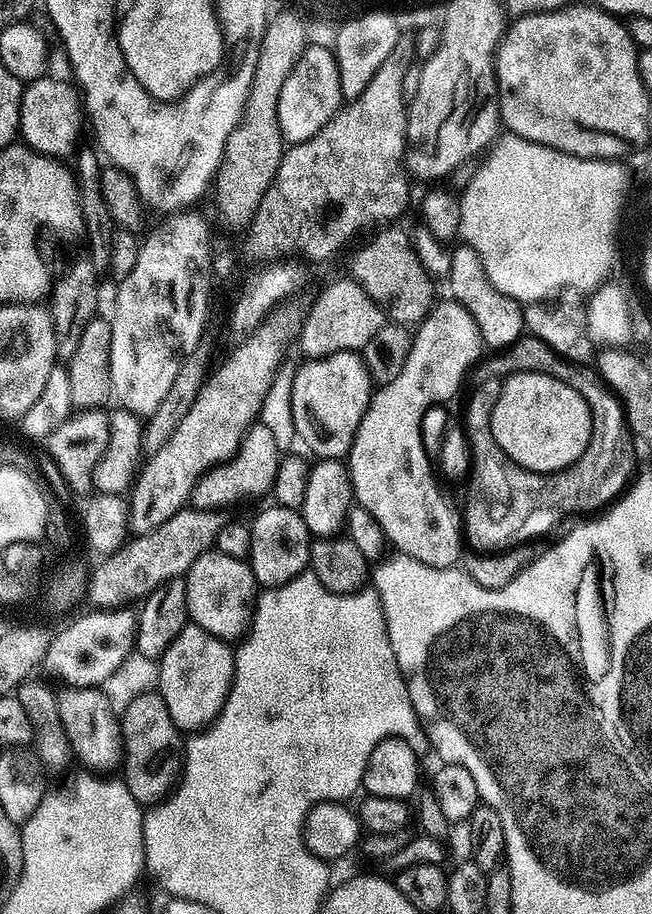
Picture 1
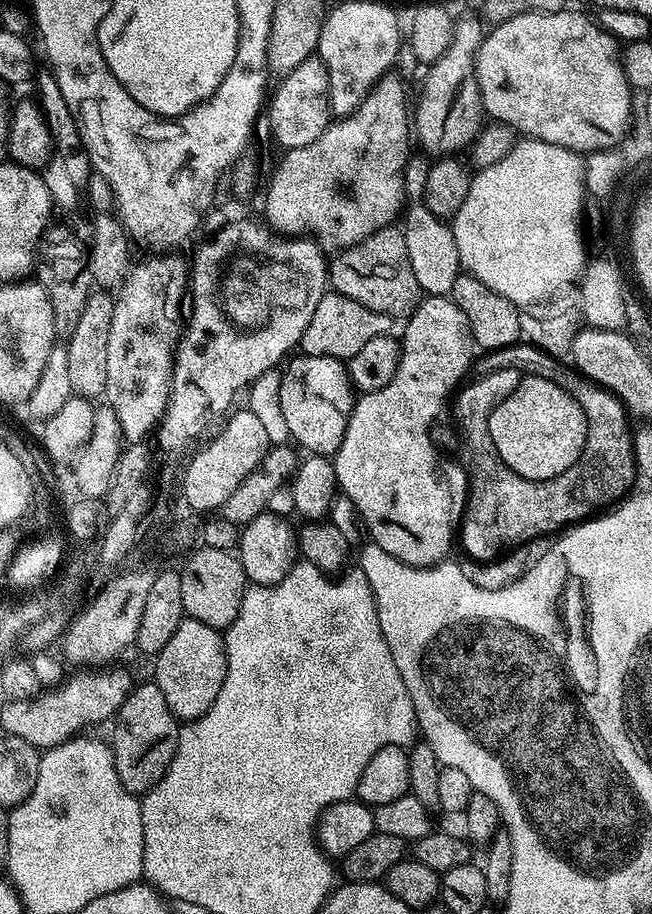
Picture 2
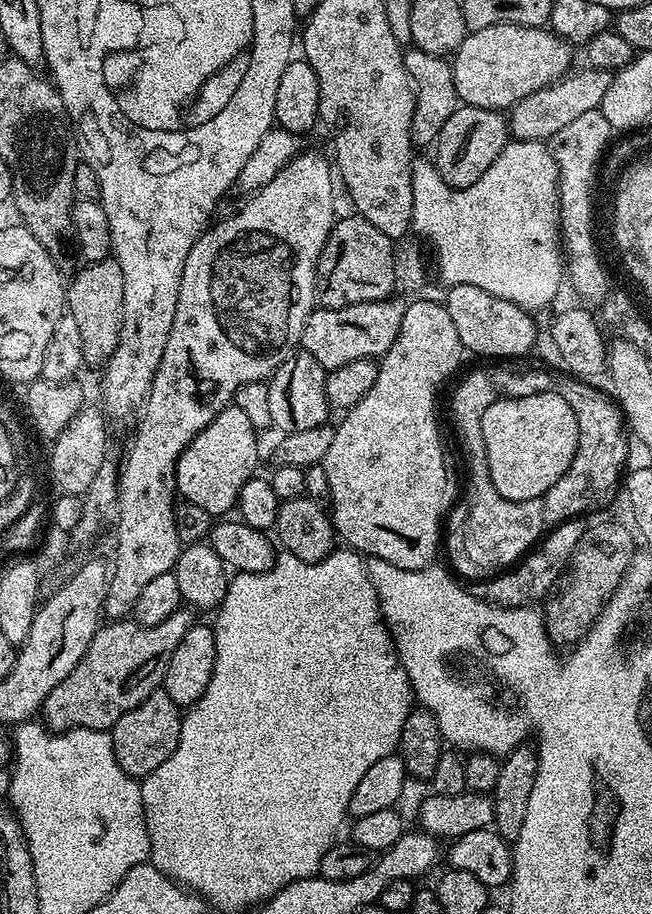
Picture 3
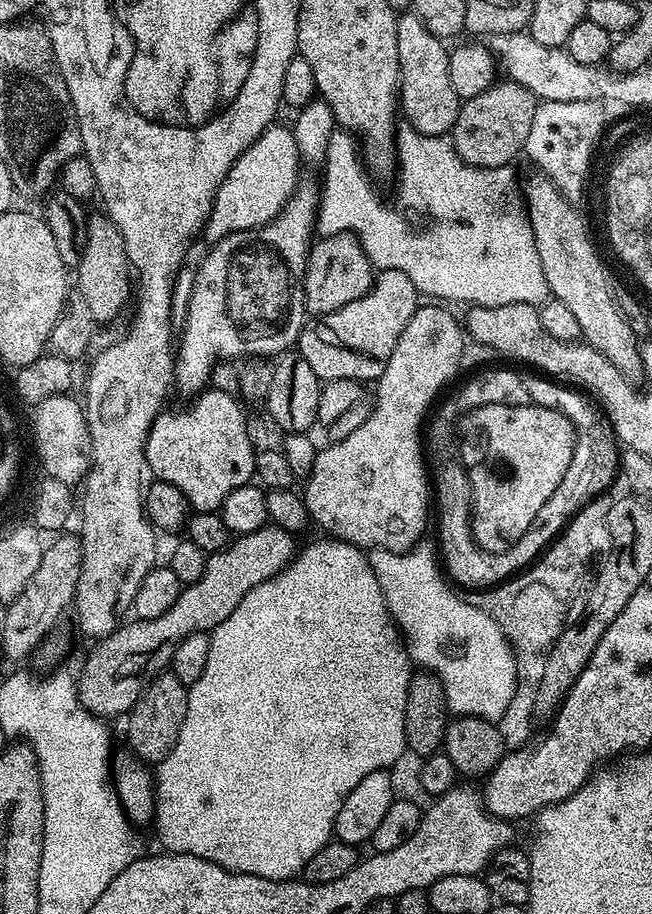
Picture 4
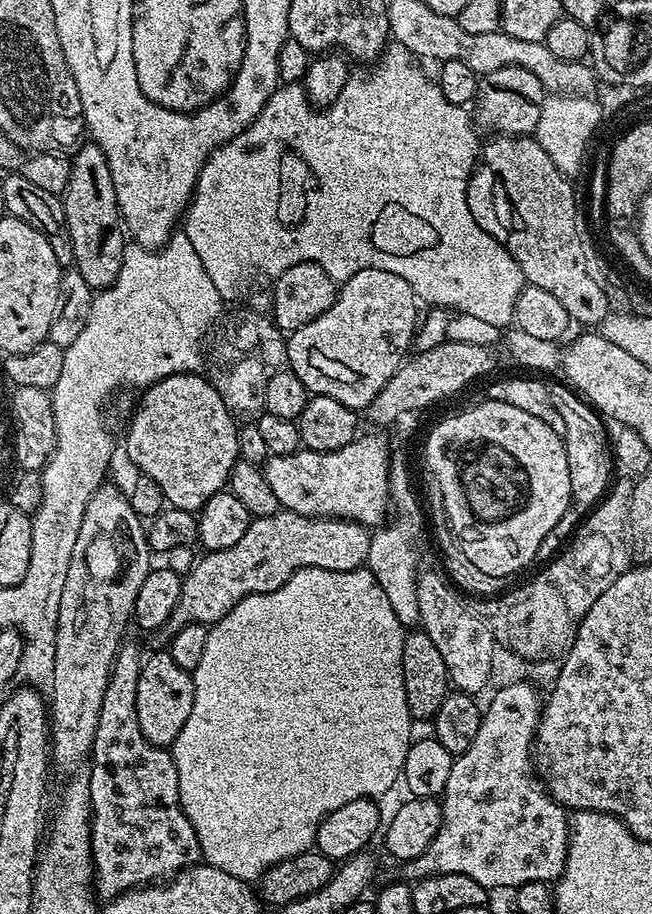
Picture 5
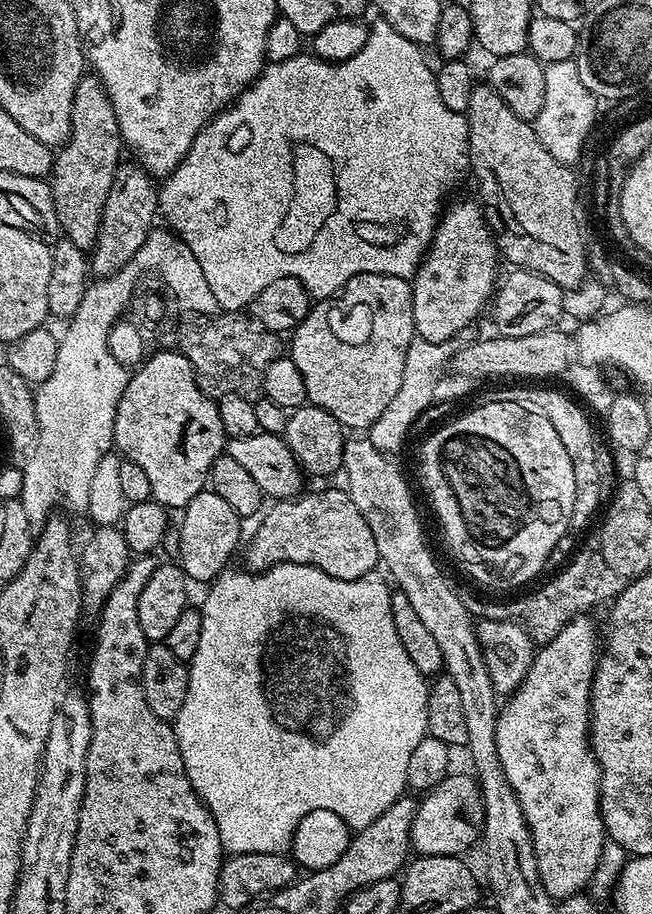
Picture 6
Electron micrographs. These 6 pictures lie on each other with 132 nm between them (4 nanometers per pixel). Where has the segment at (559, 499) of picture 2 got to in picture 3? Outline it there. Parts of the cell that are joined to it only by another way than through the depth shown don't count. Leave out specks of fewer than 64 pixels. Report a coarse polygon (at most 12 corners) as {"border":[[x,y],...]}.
{"border":[[571,374],[554,384],[578,450],[550,486],[548,526],[618,496],[630,436],[605,389]]}

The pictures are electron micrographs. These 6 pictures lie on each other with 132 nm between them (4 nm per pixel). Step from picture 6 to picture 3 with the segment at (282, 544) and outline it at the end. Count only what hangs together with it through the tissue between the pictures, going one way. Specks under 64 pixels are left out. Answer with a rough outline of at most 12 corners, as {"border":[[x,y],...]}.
{"border":[[194,617],[105,623],[46,697],[54,732],[111,730],[163,685]]}

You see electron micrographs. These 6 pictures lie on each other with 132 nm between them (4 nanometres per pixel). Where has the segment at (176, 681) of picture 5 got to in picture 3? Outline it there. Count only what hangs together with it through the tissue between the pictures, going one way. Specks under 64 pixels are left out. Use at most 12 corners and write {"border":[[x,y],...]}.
{"border":[[163,690],[111,728],[126,774],[149,776],[178,746],[182,710]]}

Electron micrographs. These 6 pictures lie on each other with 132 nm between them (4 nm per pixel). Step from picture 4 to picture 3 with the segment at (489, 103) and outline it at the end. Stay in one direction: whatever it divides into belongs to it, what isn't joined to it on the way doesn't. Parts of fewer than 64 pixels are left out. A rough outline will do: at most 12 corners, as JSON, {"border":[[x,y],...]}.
{"border":[[460,104],[436,138],[451,188],[474,186],[510,143],[503,111]]}

